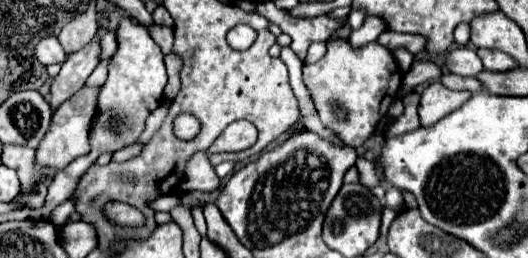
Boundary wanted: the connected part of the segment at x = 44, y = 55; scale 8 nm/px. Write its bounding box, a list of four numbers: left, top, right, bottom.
[33,37,65,65]

